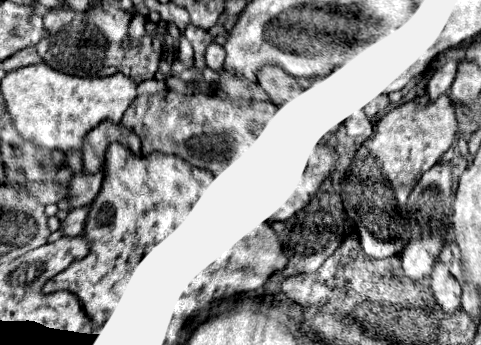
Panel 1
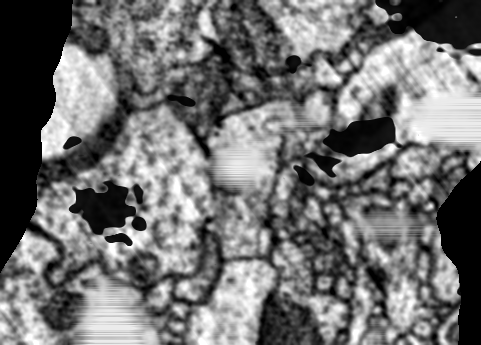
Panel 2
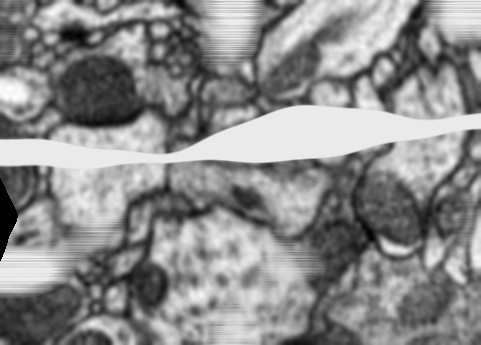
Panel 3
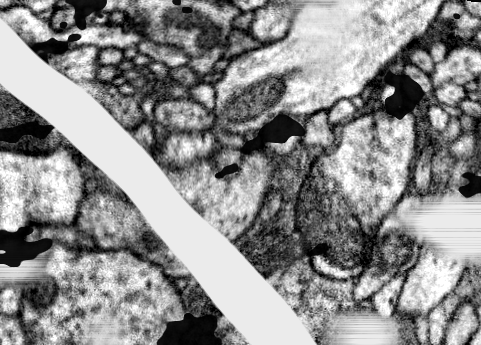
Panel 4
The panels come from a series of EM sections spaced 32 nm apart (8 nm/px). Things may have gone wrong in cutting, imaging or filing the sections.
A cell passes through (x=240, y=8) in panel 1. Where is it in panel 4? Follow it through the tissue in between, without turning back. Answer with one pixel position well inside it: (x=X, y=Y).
(x=239, y=41)

